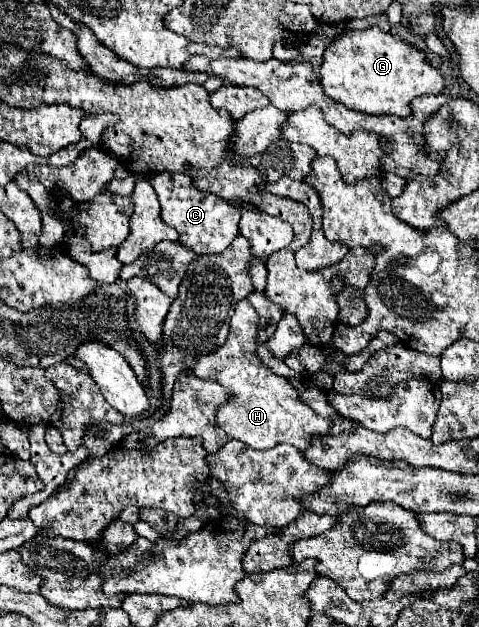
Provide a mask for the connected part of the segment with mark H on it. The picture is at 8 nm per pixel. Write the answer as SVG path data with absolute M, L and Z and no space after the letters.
M240 300L236 304L232 324L230 324L230 334L224 346L216 348L210 354L196 356L196 364L192 368L192 372L198 378L214 380L232 392L232 396L216 410L216 422L226 432L226 436L234 440L242 440L258 450L266 450L280 442L286 442L302 452L306 450L314 434L324 436L324 434L352 432L354 428L352 420L346 418L326 420L318 416L312 408L308 408L298 398L296 390L290 386L286 378L276 376L272 370L262 366L260 358L256 356L256 324L258 324L258 316L254 314L252 306L246 300Z

